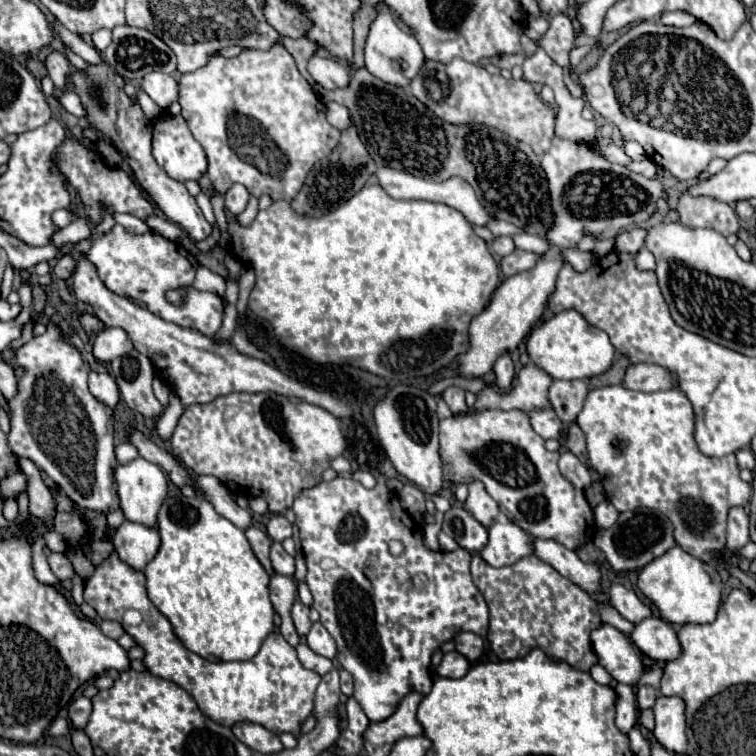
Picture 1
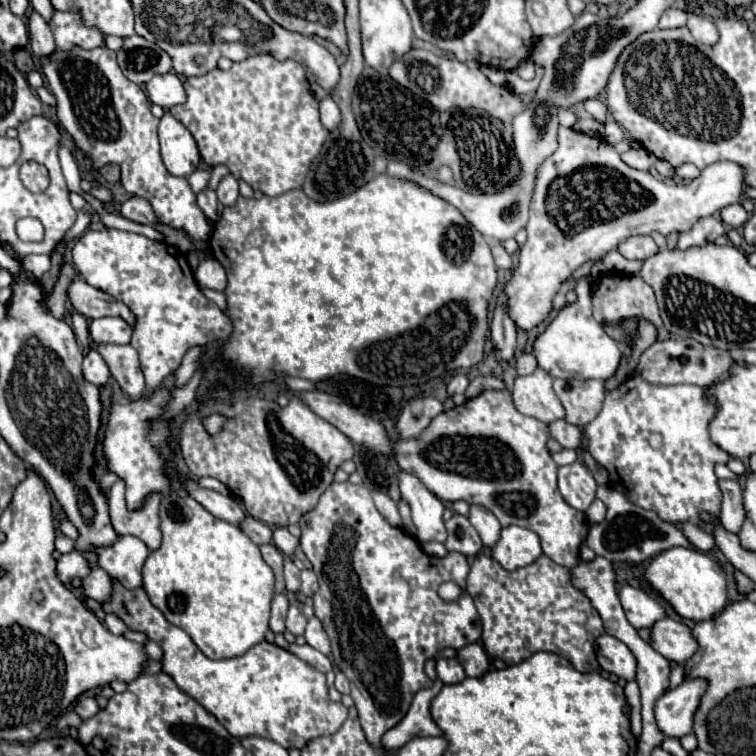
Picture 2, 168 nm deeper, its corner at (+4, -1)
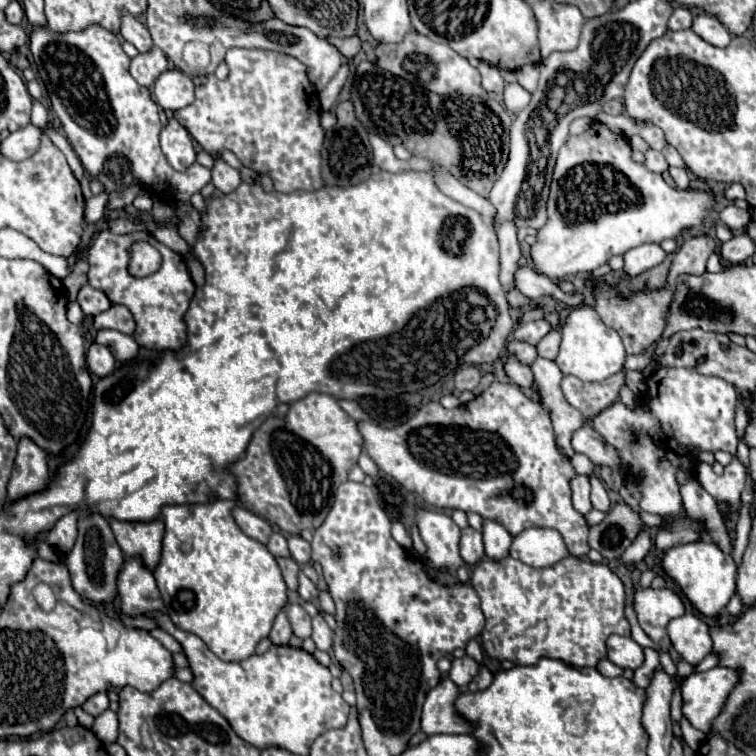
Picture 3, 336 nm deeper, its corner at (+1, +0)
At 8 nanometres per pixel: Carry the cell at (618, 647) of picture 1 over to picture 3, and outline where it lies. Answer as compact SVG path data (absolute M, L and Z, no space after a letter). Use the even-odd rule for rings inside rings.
M610 636L606 640L608 648L608 660L612 660L620 668L630 668L636 670L642 666L642 648L630 638L630 636Z

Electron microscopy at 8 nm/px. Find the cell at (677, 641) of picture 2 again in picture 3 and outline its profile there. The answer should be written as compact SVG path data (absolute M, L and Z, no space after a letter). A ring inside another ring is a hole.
M684 614L680 618L674 618L668 624L668 636L674 650L688 664L698 664L704 656L712 652L708 626L696 614Z

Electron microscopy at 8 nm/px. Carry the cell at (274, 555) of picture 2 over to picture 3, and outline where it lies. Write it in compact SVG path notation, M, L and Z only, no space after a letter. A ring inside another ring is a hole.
M276 558L276 562L278 562L280 570L282 570L282 576L284 576L284 582L286 582L288 590L296 590L296 586L298 586L296 576L298 576L300 566L292 558Z

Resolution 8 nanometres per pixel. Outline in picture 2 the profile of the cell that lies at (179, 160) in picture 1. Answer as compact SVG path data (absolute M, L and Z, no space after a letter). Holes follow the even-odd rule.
M169 113L161 117L159 123L159 143L161 157L171 175L189 177L199 167L199 149L191 133Z

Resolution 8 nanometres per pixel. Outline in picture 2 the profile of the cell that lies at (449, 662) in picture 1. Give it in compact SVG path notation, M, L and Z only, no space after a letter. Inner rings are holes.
M437 659L437 675L445 685L461 683L467 677L457 659Z

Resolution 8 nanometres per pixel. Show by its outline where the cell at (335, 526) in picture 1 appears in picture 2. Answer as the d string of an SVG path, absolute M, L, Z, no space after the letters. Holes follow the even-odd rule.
M349 481L345 483L331 483L327 493L323 493L323 497L319 499L319 505L307 513L307 517L303 517L301 521L301 549L303 553L307 555L307 559L313 563L313 571L317 573L319 577L319 591L313 595L313 605L315 605L315 615L319 617L319 621L323 623L329 639L331 639L331 649L333 649L333 661L339 665L339 669L345 673L345 677L349 679L351 683L351 697L355 701L355 707L357 707L357 713L359 713L359 719L361 719L361 727L363 727L363 733L367 737L367 741L377 749L381 751L383 745L381 745L381 737L393 729L403 717L405 713L409 711L409 705L411 705L411 699L413 695L419 691L419 689L425 689L425 687L431 687L431 679L425 675L425 661L435 657L439 653L439 649L445 649L445 647L453 647L453 649L461 649L469 643L475 643L479 641L481 637L481 619L479 619L479 613L475 609L475 603L471 601L469 595L461 595L457 601L453 603L445 603L439 595L437 595L437 589L441 583L445 581L455 581L457 585L461 585L465 589L465 581L467 581L467 575L469 575L469 565L467 565L467 559L465 555L461 553L449 553L447 557L439 559L439 557L431 557L427 553L423 553L423 549L419 547L419 543L407 535L403 529L397 529L397 527L391 527L383 515L377 511L375 503L373 503L373 497L371 497L371 491L365 487L365 485L353 485Z

